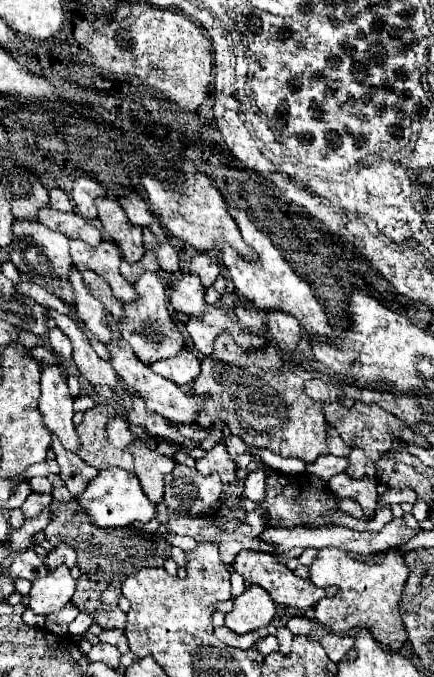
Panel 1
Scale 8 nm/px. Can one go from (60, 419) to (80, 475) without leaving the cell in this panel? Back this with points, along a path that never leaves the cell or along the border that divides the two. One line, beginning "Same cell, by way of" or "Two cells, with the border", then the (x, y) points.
Two cells, with the border (52, 435), (55, 435), (61, 441), (65, 450), (78, 455)

